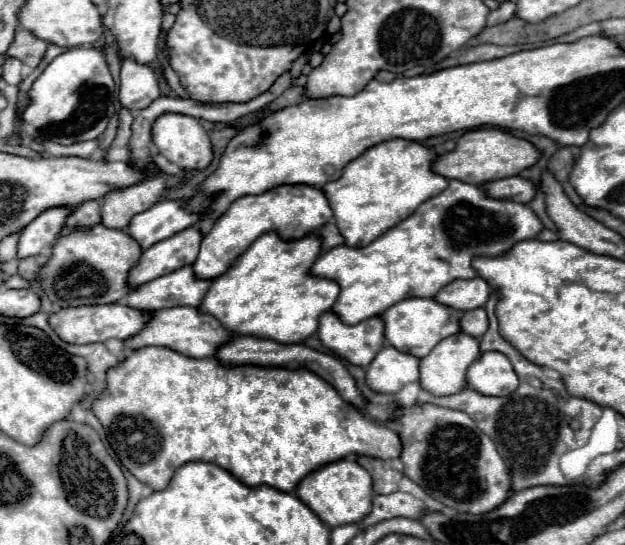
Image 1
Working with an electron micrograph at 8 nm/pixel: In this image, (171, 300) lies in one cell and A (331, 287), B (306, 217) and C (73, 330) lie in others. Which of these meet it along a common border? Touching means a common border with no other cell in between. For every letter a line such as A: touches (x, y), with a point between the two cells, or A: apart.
A: touches (206, 294)
B: touches (199, 277)
C: touches (136, 308)

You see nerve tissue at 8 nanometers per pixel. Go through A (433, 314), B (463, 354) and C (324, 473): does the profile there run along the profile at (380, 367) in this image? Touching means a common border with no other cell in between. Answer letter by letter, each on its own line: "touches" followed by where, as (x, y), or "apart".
A: touches (402, 351)
B: touches (419, 369)
C: apart

